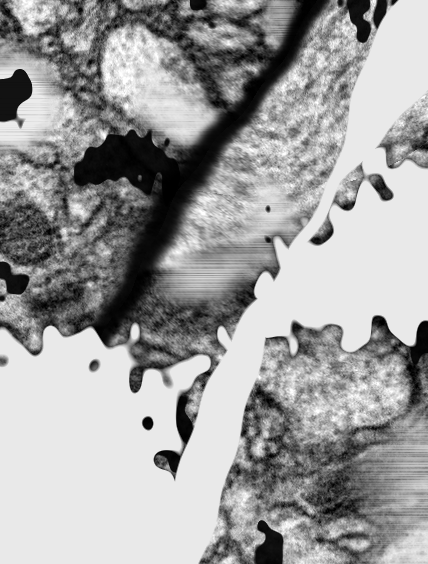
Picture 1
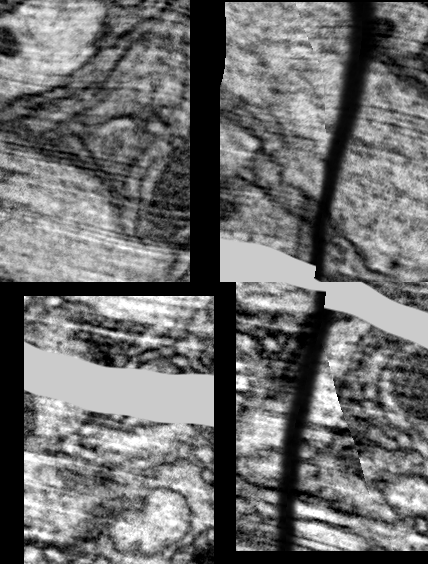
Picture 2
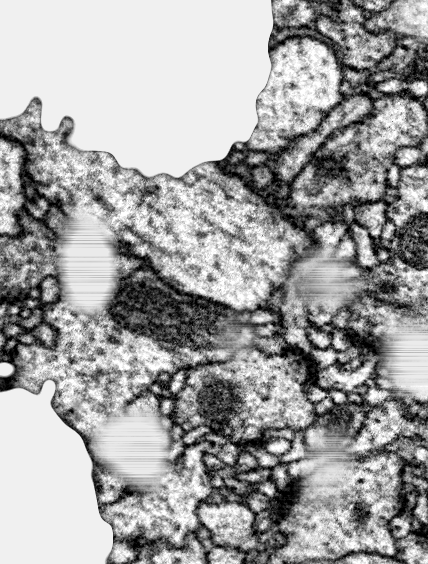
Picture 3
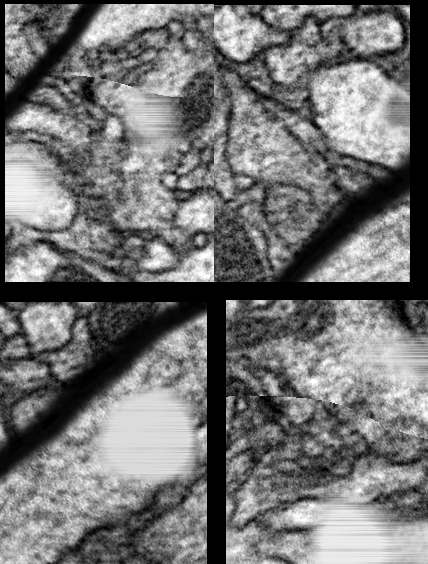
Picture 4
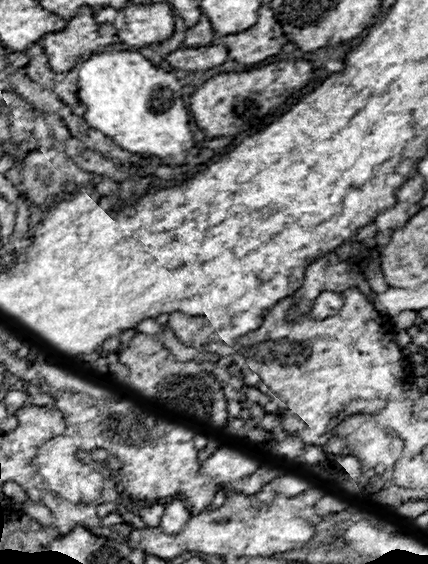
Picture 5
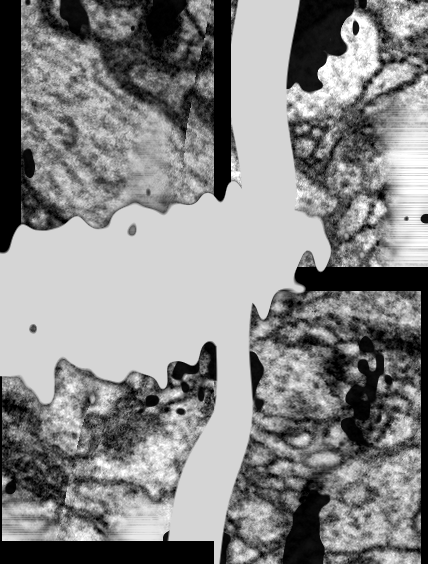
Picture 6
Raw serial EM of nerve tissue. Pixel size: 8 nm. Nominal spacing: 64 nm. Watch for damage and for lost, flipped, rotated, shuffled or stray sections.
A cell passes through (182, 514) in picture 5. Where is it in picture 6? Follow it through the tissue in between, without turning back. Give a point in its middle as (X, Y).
(237, 553)

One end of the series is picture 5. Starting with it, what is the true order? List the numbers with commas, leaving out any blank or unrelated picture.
5, 2, 4, 1, 3, 6

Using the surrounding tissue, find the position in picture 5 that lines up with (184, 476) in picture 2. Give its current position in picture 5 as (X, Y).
(36, 424)

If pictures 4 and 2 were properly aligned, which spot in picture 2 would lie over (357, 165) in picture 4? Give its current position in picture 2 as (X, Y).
(50, 97)

